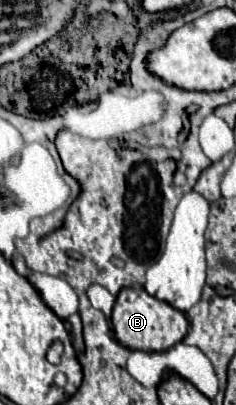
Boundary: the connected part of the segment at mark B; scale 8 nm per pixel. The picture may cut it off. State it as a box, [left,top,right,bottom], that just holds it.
[111,288,189,350]

